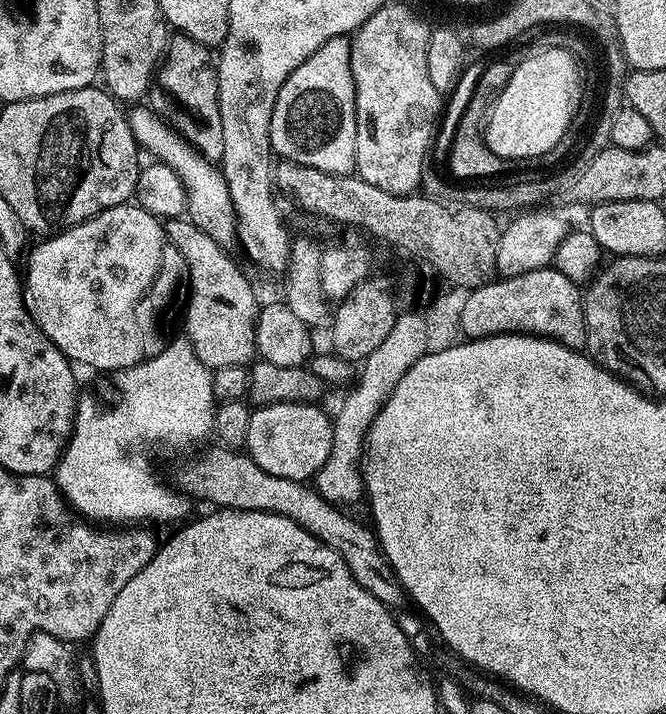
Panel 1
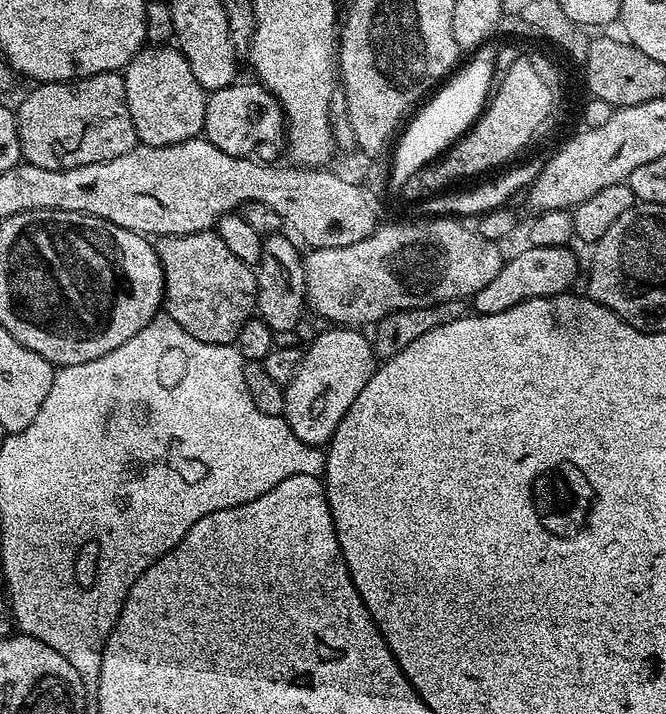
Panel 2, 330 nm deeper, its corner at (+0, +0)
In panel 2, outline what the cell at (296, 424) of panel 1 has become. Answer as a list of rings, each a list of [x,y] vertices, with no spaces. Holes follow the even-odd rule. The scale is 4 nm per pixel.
[[[328,326],[325,327],[325,332],[313,342],[312,345],[307,349],[303,349],[301,358],[300,358],[300,368],[294,374],[294,378],[290,381],[289,384],[283,385],[284,389],[284,414],[283,418],[288,423],[288,428],[294,430],[294,434],[299,438],[303,444],[310,444],[313,446],[324,446],[328,439],[335,437],[340,431],[340,423],[344,415],[350,410],[350,406],[354,406],[354,398],[358,398],[358,394],[362,394],[362,390],[366,386],[366,382],[370,382],[370,378],[375,374],[378,367],[378,357],[376,351],[372,348],[372,341],[367,335],[363,336],[363,331],[357,330],[352,326]]]

